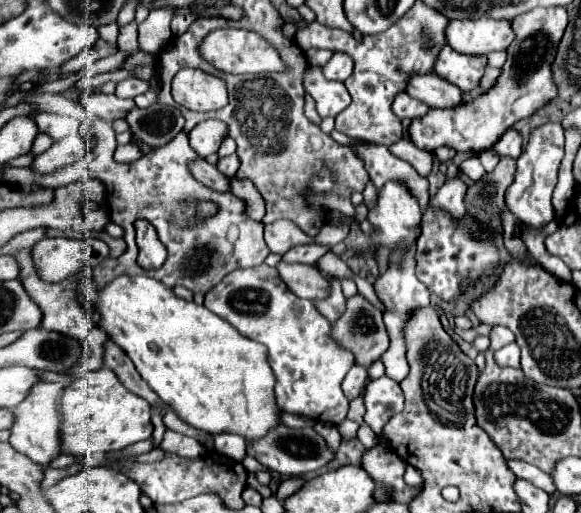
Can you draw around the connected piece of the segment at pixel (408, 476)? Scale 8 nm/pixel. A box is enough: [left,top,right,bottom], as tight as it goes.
[405,466,423,488]

